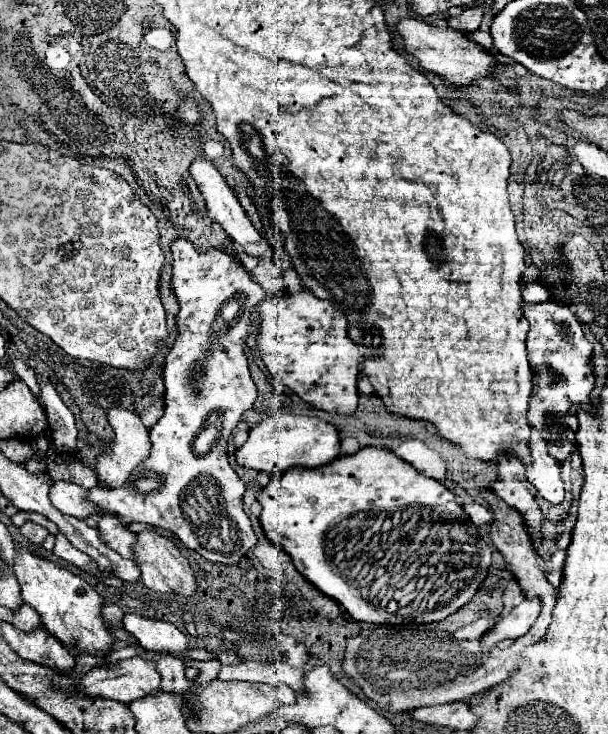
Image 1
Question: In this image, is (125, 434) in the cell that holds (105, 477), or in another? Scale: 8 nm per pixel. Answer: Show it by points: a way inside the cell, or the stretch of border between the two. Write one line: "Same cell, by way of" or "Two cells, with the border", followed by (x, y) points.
Same cell, by way of (120, 473)

